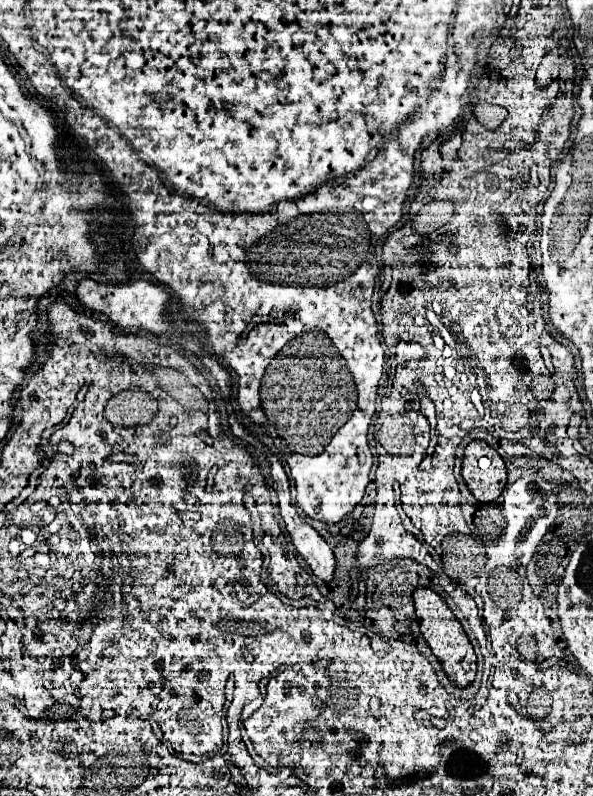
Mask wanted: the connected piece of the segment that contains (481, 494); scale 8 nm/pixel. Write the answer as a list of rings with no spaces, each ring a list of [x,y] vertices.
[[[472,440],[464,450],[462,478],[478,502],[494,502],[506,486],[506,464],[484,440]]]

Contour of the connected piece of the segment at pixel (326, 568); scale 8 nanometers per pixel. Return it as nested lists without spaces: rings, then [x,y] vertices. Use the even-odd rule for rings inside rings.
[[[290,504],[288,508],[280,508],[280,514],[292,536],[292,544],[296,546],[298,554],[310,564],[310,568],[320,580],[330,582],[334,576],[334,564],[336,564],[330,546],[312,526],[308,526],[308,522],[304,522],[298,516],[298,512]]]

